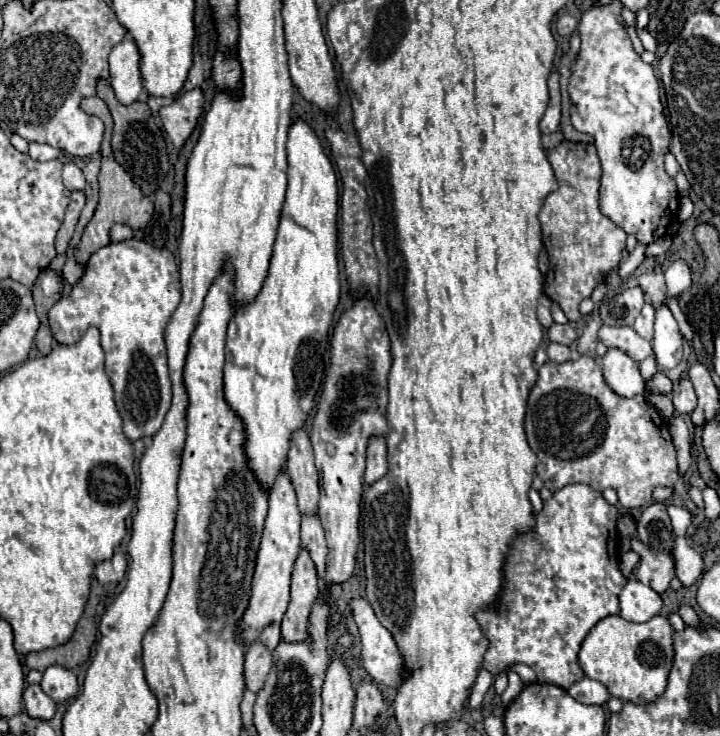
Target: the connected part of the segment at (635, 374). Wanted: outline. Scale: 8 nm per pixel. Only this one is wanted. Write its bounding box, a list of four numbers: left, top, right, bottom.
[603,347,645,397]

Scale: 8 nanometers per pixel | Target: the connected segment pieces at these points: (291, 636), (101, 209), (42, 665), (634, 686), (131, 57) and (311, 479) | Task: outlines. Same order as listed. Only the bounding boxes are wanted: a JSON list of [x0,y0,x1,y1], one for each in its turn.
[[281,547,319,641],[75,97,155,265],[25,579,105,671],[579,615,673,705],[109,39,143,105],[287,429,319,511]]

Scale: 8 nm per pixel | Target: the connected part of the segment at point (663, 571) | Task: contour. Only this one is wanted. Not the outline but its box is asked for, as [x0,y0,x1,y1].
[631,539,673,593]

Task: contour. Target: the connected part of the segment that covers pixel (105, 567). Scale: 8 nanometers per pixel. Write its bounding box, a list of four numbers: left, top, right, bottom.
[93,551,127,583]

